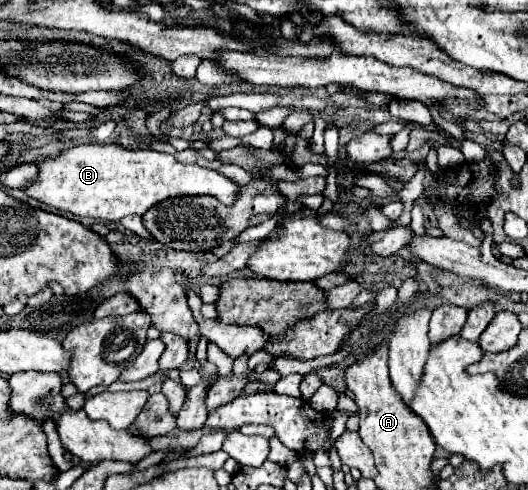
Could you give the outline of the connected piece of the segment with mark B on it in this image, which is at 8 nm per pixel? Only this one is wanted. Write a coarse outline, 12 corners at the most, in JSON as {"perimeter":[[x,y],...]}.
{"perimeter":[[79,144],[31,198],[121,220],[173,196],[231,206],[239,184],[173,154]]}

